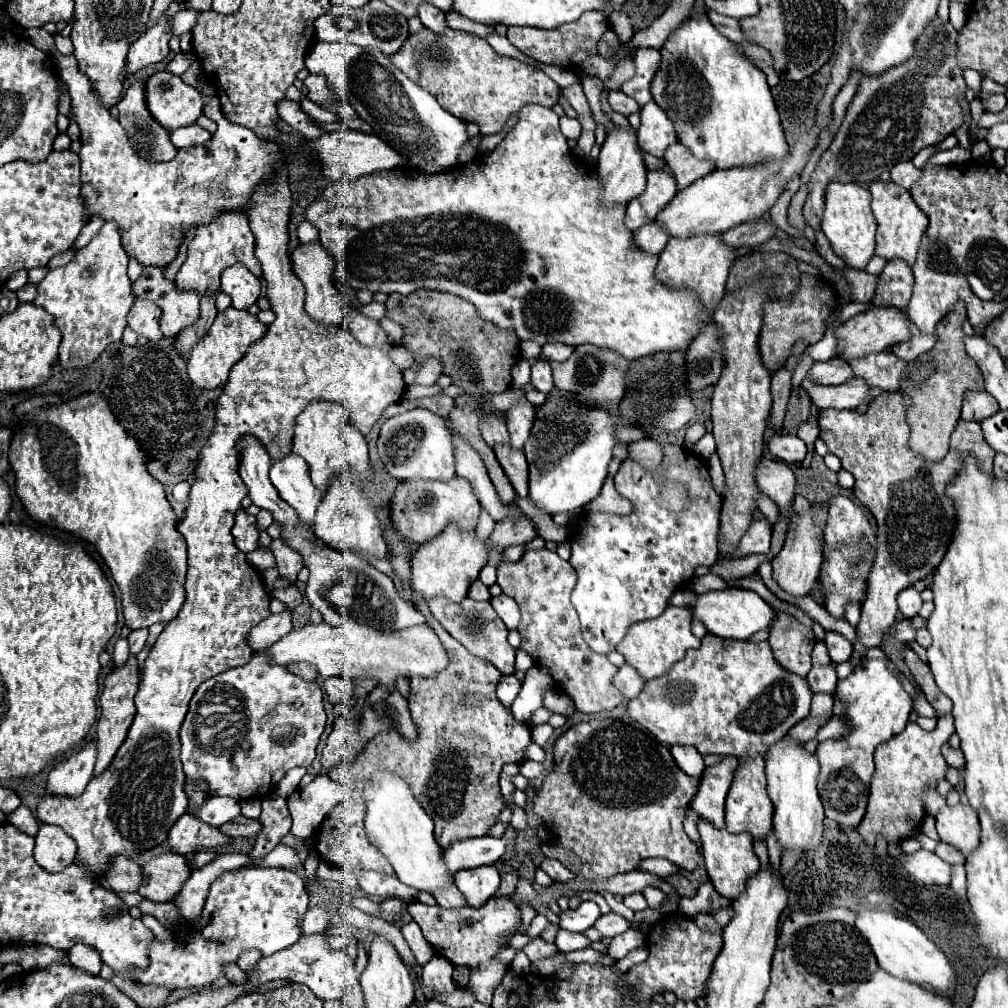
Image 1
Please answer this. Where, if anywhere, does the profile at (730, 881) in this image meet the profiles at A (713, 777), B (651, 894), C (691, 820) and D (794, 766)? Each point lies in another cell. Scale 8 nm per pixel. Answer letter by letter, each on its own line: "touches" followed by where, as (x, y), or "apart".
A: touches (711, 823)
B: apart
C: touches (698, 832)
D: apart

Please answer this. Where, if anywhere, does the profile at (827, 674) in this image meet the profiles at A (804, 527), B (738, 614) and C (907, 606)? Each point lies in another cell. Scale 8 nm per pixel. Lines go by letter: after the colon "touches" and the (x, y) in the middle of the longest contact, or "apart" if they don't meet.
A: apart
B: apart
C: apart

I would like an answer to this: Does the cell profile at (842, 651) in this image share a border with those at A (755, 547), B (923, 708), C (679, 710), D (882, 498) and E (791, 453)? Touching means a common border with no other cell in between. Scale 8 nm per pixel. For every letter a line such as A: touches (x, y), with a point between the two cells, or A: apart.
A: apart
B: apart
C: apart
D: touches (852, 652)
E: apart

